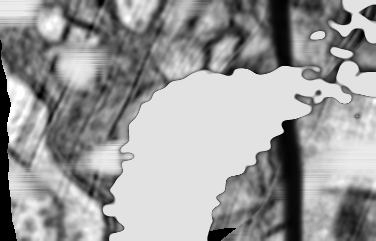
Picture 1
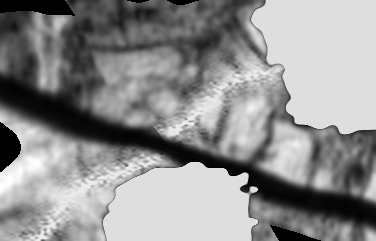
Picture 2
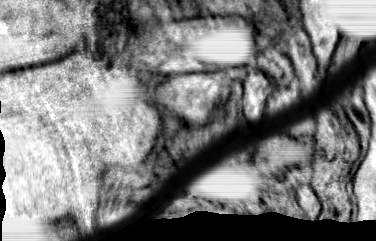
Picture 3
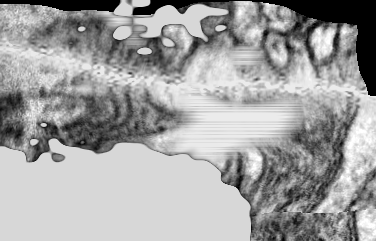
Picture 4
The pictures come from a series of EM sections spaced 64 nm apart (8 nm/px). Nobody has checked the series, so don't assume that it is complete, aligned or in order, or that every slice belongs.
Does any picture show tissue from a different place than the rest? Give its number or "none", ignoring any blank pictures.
none

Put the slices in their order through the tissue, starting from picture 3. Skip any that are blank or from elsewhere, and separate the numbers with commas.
3, 2, 1, 4

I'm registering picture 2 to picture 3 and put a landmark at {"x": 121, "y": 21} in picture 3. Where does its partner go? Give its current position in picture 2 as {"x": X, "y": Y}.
{"x": 85, "y": 81}

